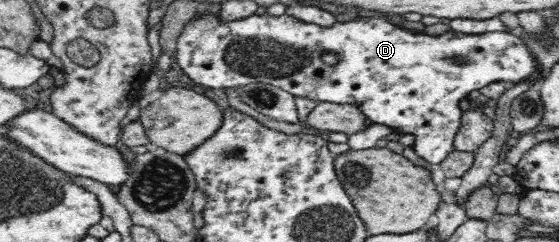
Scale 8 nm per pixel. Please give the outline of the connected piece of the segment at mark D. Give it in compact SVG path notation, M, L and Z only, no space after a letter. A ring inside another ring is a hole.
M207 16L197 22L189 22L183 28L177 44L176 60L182 72L200 86L226 89L265 82L286 90L294 97L305 96L318 103L356 104L373 123L388 126L396 132L413 134L413 150L429 164L439 164L455 150L453 141L462 115L457 105L459 100L472 90L479 90L495 81L510 84L519 82L536 69L525 42L510 32L465 34L450 30L442 36L433 37L399 29L381 18L363 18L344 23L337 21L331 28L321 28L315 24L297 22L289 16L251 16L230 22ZM325 52L337 53L341 61L334 67L323 65L319 56Z

